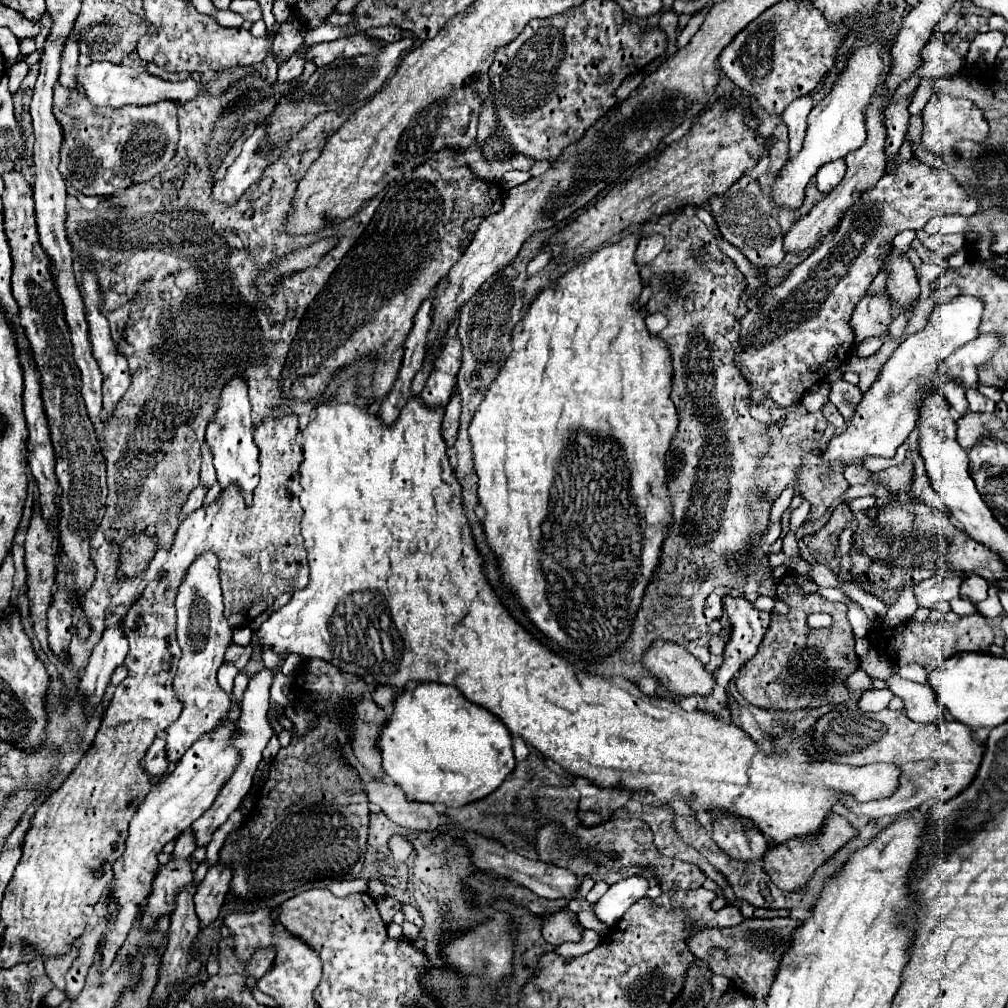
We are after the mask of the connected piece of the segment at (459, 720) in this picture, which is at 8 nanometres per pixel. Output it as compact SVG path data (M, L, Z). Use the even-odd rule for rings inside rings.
M423 682L413 692L399 692L393 714L377 738L385 774L403 786L409 800L441 802L449 808L489 796L515 768L511 732L489 710L469 702L461 690Z

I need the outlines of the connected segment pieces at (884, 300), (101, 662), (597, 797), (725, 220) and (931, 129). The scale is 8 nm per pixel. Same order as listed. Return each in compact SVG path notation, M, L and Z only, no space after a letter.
M883 292L881 296L865 294L859 300L859 304L851 316L855 342L863 342L869 336L885 334L893 320L893 312L895 312L893 306L895 306L895 302L891 300L891 296L887 292Z
M123 620L113 626L107 626L101 640L97 642L97 646L89 658L89 664L85 668L85 674L79 682L81 692L87 696L87 700L91 704L97 704L103 700L109 678L111 678L113 670L119 664L123 664L127 650L129 650L129 640L123 630Z
M577 778L574 786L580 793L579 811L597 812L604 820L610 818L615 810L625 807L633 796L631 792L617 788L598 788L584 778Z
M749 172L743 174L727 194L713 196L709 200L709 208L713 212L713 218L719 226L719 232L723 240L733 244L735 248L741 248L743 256L761 268L779 266L785 258L783 250L783 230L779 226L777 216L773 214L773 202L767 200L761 192L761 186L757 180L751 180Z
M933 94L923 108L923 144L925 148L941 156L945 164L955 165L959 161L959 155L955 152L955 144L959 140L983 141L989 134L988 123L985 122L983 112L967 98L951 98L951 96Z

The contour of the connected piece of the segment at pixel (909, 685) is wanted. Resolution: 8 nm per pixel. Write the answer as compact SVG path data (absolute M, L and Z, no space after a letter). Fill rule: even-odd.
M899 674L891 676L887 680L887 686L889 690L903 698L905 702L905 714L913 720L913 722L925 722L925 724L933 724L937 722L941 716L945 716L947 720L949 714L937 706L935 702L935 692L929 684L917 684L917 682L911 682L911 680L903 680Z

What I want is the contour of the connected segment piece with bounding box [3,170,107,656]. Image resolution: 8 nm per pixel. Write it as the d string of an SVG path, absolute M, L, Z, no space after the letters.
M13 170L13 174L3 174L5 194L3 194L3 216L5 216L5 236L11 246L13 258L13 276L11 290L13 298L19 304L19 324L25 328L25 334L31 342L33 356L37 362L37 372L41 376L41 398L47 414L47 424L51 430L51 442L55 448L55 474L61 486L61 518L57 524L57 592L47 612L49 622L49 648L57 656L65 656L71 632L73 632L73 614L79 608L79 602L85 598L95 582L95 564L91 558L91 536L97 530L97 514L103 512L107 500L107 480L105 480L105 458L95 436L93 424L89 422L83 398L81 398L81 374L73 360L71 334L65 322L63 306L55 284L49 272L49 258L41 250L37 238L35 210L33 210L33 192L25 178Z

